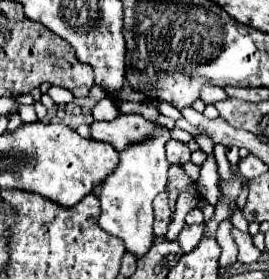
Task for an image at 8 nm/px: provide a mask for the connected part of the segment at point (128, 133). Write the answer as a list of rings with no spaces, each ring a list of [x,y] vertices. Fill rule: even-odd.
[[[118,115],[112,121],[94,121],[90,125],[90,137],[100,143],[110,143],[116,151],[122,151],[126,145],[150,137],[154,125],[142,115]]]

